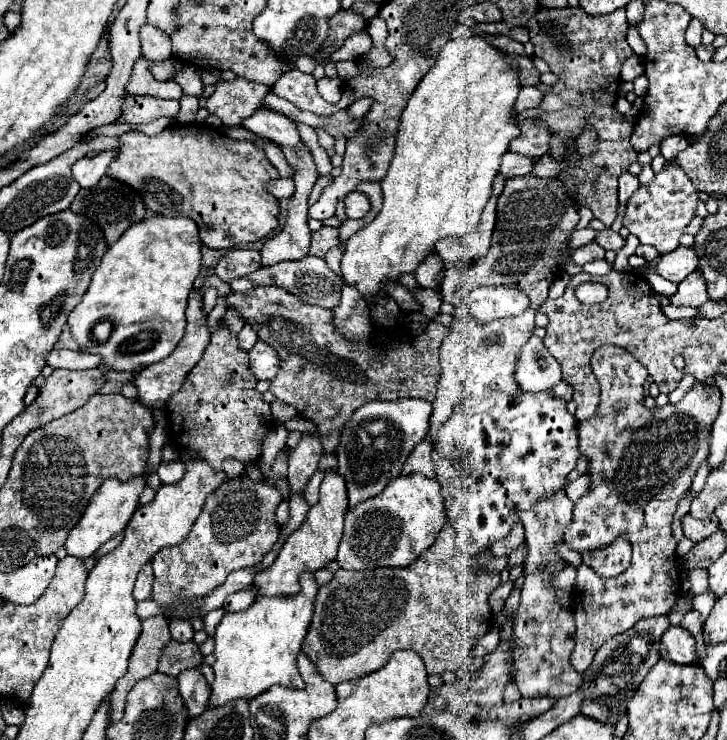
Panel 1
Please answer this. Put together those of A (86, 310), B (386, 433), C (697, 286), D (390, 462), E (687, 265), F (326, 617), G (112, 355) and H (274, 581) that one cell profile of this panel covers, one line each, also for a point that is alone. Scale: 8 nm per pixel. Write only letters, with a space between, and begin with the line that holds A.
A G
B D
C
E
F
H

